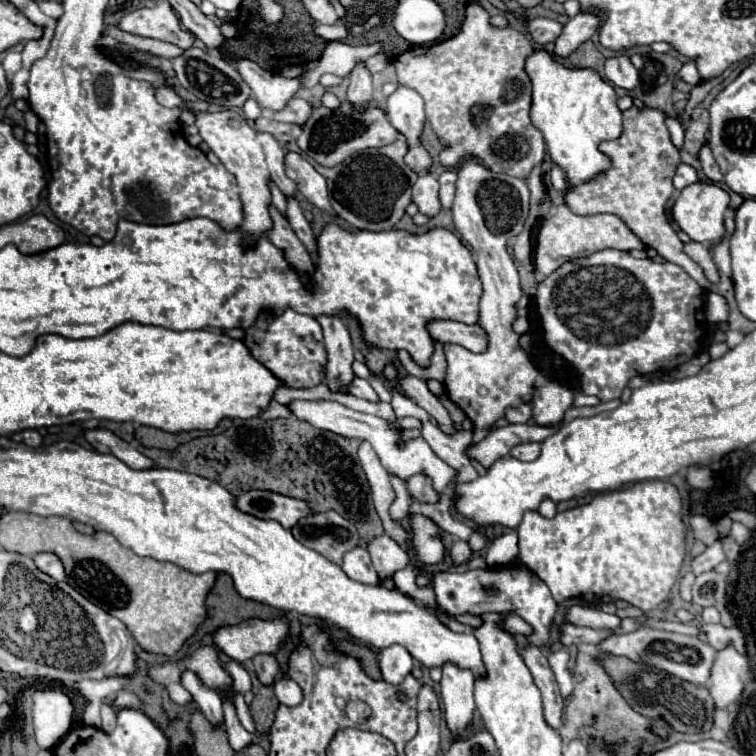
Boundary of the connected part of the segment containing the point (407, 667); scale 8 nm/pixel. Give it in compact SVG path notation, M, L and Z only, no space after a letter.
M392 645L388 649L382 649L378 655L382 679L390 685L400 685L404 677L412 671L412 657L408 657L406 649L400 649L400 645Z

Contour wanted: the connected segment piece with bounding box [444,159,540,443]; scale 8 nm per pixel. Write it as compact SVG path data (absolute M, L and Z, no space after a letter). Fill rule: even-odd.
M466 159L458 167L456 181L456 199L452 205L452 217L456 231L464 241L470 243L474 259L478 265L478 275L482 281L482 299L480 299L480 317L478 325L488 333L488 347L484 353L472 353L460 345L446 345L448 375L446 375L446 393L464 409L466 417L474 423L474 443L482 441L494 421L504 417L504 409L520 403L530 403L534 393L534 383L538 379L538 369L520 349L520 335L512 331L516 319L516 301L522 297L520 277L512 257L506 251L510 237L516 237L530 209L530 191L522 179L492 173L482 167L476 159Z

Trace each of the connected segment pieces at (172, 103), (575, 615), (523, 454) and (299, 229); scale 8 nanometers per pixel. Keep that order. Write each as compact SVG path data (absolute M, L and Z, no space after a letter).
M166 85L156 87L156 99L166 107L186 107L188 105L184 101L180 101L180 97L176 97L176 93L172 93L172 89L168 89Z
M570 607L568 609L568 621L574 625L586 625L594 629L616 629L620 625L620 617L608 615L600 609L588 609L588 607Z
M522 443L522 445L516 445L516 447L512 447L510 455L520 459L520 461L534 461L540 455L540 443Z
M288 201L286 219L288 219L288 223L292 225L294 233L298 235L298 239L300 239L300 241L306 245L308 253L310 253L310 255L316 259L316 255L318 255L318 247L316 247L316 235L312 233L312 227L310 227L310 223L306 221L306 217L304 217L304 213L302 213L302 209L300 209L298 201Z

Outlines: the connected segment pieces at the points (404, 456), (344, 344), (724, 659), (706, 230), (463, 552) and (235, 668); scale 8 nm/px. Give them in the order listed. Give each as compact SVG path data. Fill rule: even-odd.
M290 401L286 407L294 413L294 417L298 417L300 421L310 423L316 429L332 431L332 433L342 435L342 437L356 437L356 439L370 441L370 445L374 447L374 451L376 451L382 467L390 475L400 477L402 481L406 481L412 475L420 473L420 475L430 477L434 489L438 493L442 493L448 487L448 483L454 479L454 475L456 475L456 471L430 449L430 445L424 441L424 437L402 441L400 439L400 431L396 427L392 427L386 419L352 411L352 409L348 409L348 407L344 407L344 405L336 403L336 401Z
M318 315L318 323L324 329L324 345L328 349L328 371L326 385L330 391L346 393L348 385L354 381L354 345L346 323L340 317Z
M734 647L718 651L708 687L716 709L728 709L734 701L740 699L746 683L750 681L748 671L748 659L740 655Z
M694 183L688 185L686 189L680 191L674 207L672 207L672 217L678 223L678 227L692 239L704 245L716 245L724 239L724 211L728 209L730 197L728 193L718 187L716 183Z
M456 539L454 545L452 545L452 549L450 549L450 559L452 559L452 563L454 563L454 565L460 565L460 563L466 563L470 557L472 557L472 551L470 551L468 543Z
M230 661L226 663L226 669L228 673L232 673L232 689L236 689L236 693L248 693L252 689L252 683L250 683L250 675L244 667L240 667L236 661Z

